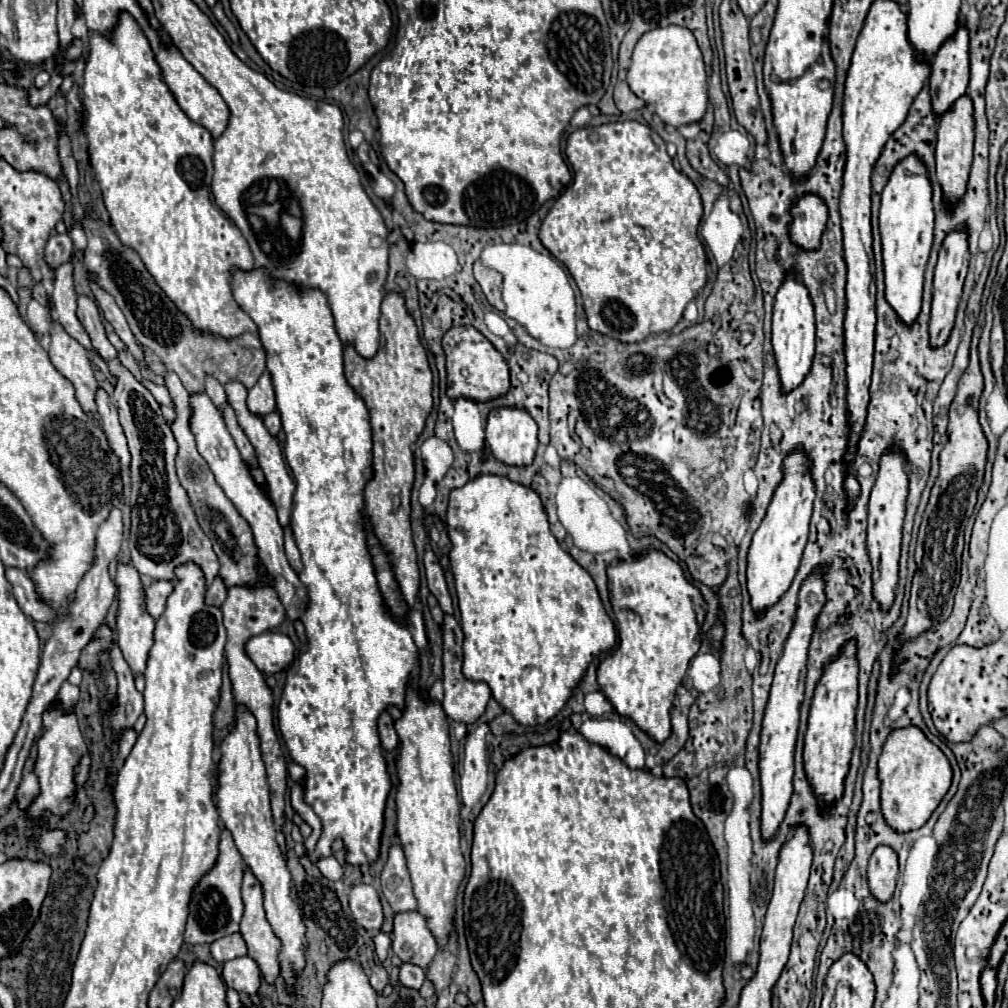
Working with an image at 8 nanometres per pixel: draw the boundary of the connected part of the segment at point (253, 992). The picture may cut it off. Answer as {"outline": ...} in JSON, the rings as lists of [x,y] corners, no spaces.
{"outline":[[[240,956],[224,964],[222,978],[228,988],[234,988],[238,992],[246,992],[254,1006],[260,1006],[260,970],[256,962],[250,956]]]}

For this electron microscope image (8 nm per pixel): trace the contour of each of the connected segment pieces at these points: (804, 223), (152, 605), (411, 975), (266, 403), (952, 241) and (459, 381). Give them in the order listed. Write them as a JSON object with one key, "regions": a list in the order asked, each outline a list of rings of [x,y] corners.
{"regions":[[[[804,196],[796,206],[792,206],[792,226],[790,226],[790,234],[792,240],[810,250],[810,248],[818,248],[820,246],[820,236],[824,232],[826,226],[826,218],[828,218],[828,210],[824,206],[824,202],[818,196]]],[[[152,582],[152,586],[146,590],[146,604],[148,604],[148,612],[150,616],[158,618],[162,616],[162,612],[166,610],[166,596],[170,596],[170,592],[174,590],[172,582]]],[[[402,964],[402,968],[400,968],[400,982],[406,988],[418,990],[424,984],[424,980],[426,980],[426,976],[424,976],[422,968],[418,968],[414,964]]],[[[264,372],[258,382],[248,390],[248,410],[254,414],[270,414],[276,410],[276,400],[274,400],[274,388],[270,382],[270,374]]],[[[950,232],[940,248],[938,254],[938,264],[934,270],[934,298],[932,298],[932,312],[930,312],[930,346],[932,348],[940,348],[942,344],[946,344],[946,340],[950,338],[950,332],[954,328],[954,318],[956,318],[956,308],[958,308],[958,300],[962,296],[962,286],[964,286],[964,278],[966,278],[966,270],[968,270],[968,240],[964,232]]],[[[458,326],[450,328],[444,338],[442,346],[446,352],[446,370],[448,370],[448,398],[470,398],[476,402],[486,402],[490,398],[506,394],[510,388],[510,374],[504,356],[494,348],[494,344],[478,332],[474,326]]]]}

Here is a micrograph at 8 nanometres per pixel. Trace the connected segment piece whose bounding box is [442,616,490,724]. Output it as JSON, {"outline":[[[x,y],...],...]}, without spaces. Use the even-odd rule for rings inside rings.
{"outline":[[[444,616],[444,624],[442,624],[442,634],[444,634],[444,712],[448,718],[452,720],[458,720],[458,722],[464,722],[464,724],[472,724],[476,722],[484,710],[486,710],[486,704],[490,700],[490,688],[484,684],[484,682],[472,682],[472,680],[466,680],[464,674],[462,674],[462,630],[460,630],[460,624],[454,616]]]}

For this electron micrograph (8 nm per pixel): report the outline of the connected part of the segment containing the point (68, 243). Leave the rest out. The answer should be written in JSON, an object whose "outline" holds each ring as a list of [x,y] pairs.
{"outline":[[[68,234],[50,236],[50,240],[46,244],[46,264],[56,270],[58,266],[62,266],[64,262],[70,260],[72,248],[74,246],[72,246],[72,240],[70,240]]]}

